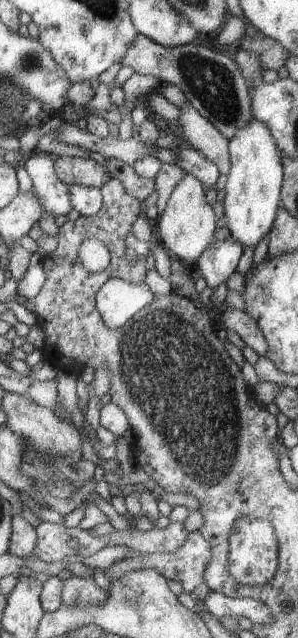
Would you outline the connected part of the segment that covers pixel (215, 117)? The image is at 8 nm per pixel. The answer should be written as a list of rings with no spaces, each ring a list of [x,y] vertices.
[[[139,34],[121,64],[133,68],[135,73],[179,85],[195,109],[229,140],[255,119],[247,79],[235,59],[223,51],[193,43],[169,48]]]

